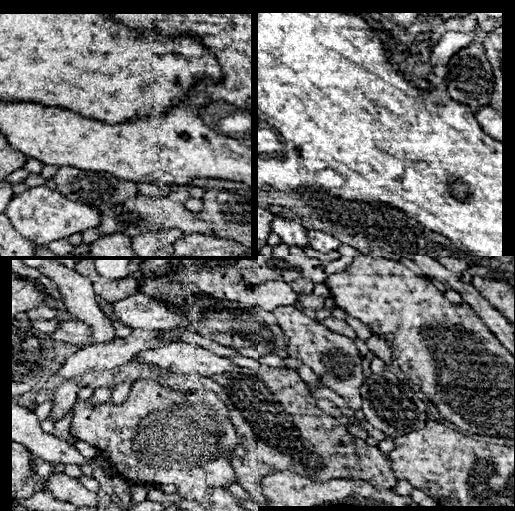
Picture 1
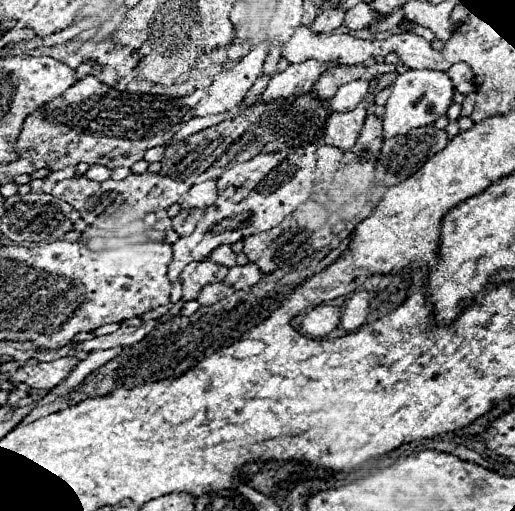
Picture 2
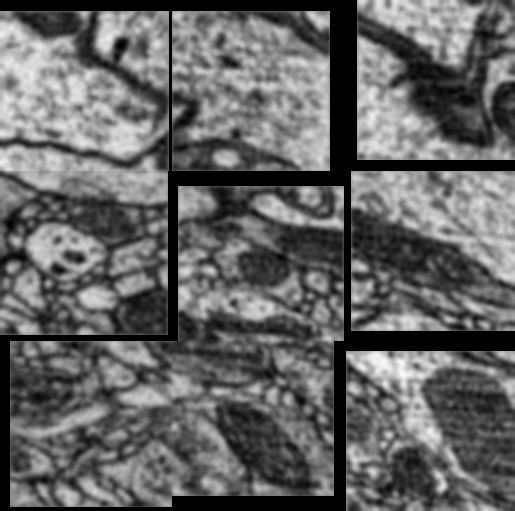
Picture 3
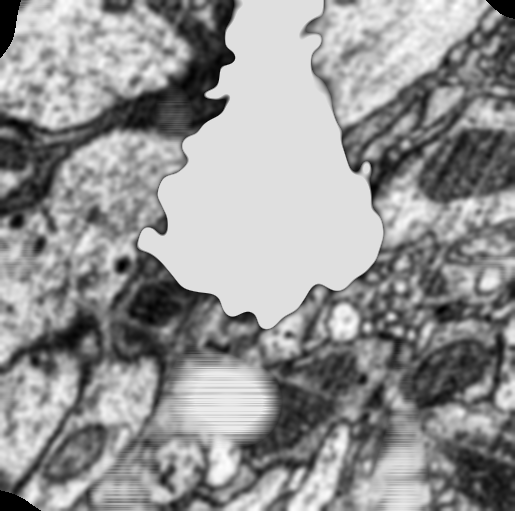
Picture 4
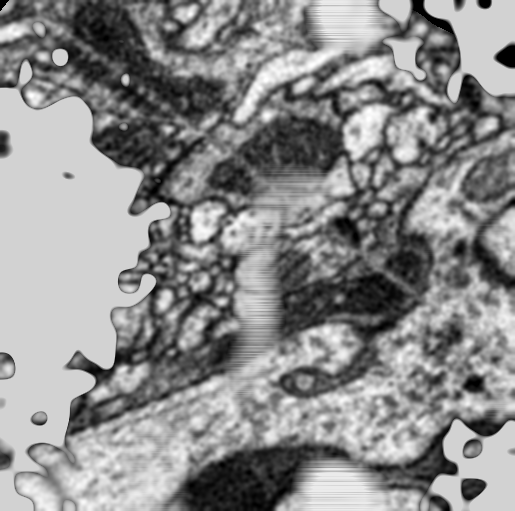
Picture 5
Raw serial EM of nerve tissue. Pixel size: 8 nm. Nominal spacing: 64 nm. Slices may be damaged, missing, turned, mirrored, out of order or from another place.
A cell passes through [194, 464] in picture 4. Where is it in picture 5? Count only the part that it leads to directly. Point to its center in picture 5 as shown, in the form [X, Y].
[408, 135]

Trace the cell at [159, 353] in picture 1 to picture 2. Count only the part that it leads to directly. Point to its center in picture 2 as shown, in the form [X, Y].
[229, 87]

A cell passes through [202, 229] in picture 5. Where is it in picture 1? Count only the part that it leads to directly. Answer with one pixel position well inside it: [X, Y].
[269, 295]

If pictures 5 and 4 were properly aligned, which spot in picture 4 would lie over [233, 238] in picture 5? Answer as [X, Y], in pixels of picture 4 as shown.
[311, 319]

